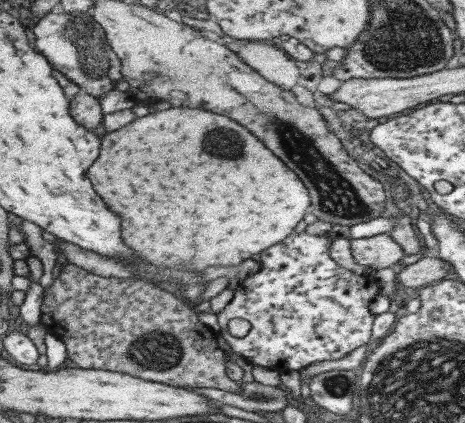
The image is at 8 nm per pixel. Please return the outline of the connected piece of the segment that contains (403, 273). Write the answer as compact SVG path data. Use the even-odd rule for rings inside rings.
M421 257L407 265L396 275L396 282L405 287L429 286L445 277L445 265L441 258Z

